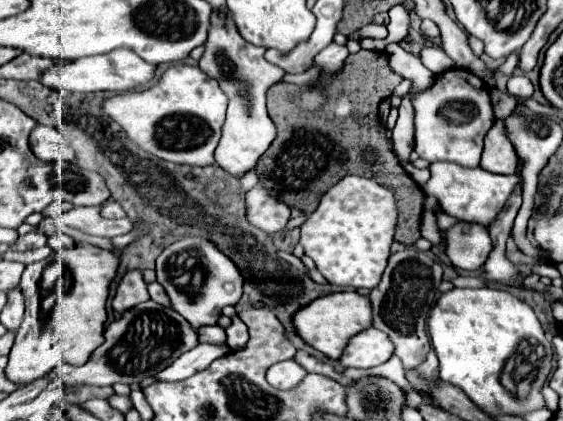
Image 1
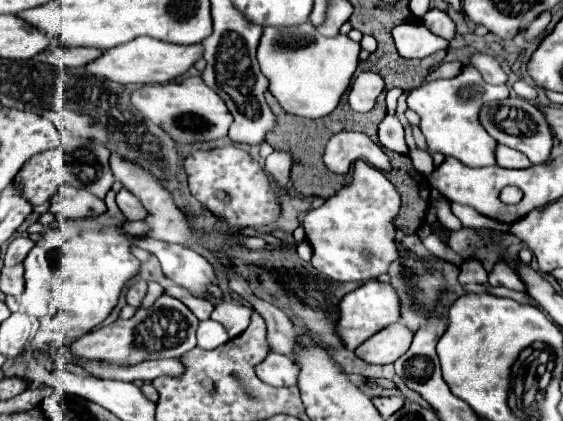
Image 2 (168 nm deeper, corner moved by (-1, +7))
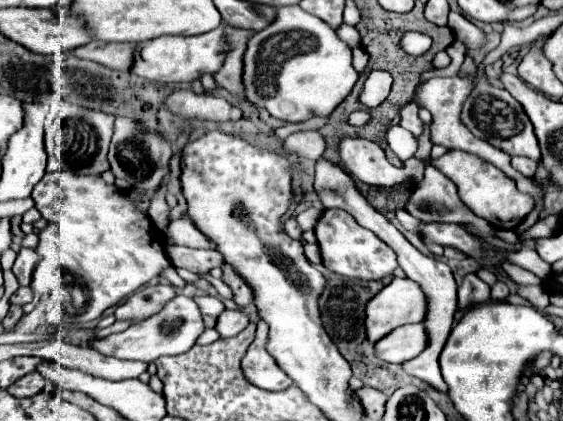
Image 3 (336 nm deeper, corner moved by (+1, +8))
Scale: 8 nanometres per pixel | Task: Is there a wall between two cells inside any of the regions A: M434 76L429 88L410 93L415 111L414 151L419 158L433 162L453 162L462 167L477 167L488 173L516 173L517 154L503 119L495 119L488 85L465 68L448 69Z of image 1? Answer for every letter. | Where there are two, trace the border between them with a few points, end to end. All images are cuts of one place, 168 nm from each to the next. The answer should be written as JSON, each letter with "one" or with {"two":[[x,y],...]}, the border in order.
{"A":{"two":[[495,119],[483,138],[483,148],[479,160],[480,165]]}}

